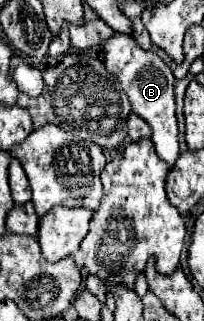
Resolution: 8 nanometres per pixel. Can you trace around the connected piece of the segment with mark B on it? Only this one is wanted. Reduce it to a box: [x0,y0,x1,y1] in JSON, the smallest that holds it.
[103,33,179,167]

